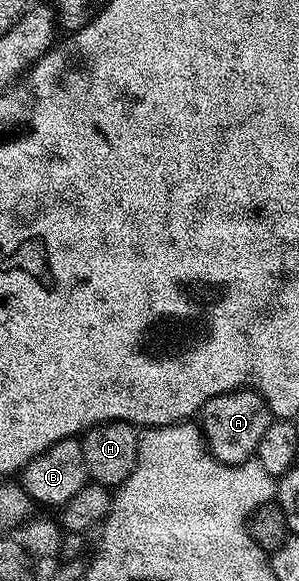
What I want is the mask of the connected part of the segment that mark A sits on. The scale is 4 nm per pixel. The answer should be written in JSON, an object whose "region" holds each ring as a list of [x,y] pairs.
{"region":[[[238,388],[235,392],[219,394],[203,405],[199,413],[199,427],[213,459],[221,464],[242,464],[256,457],[259,441],[263,439],[263,434],[267,434],[267,426],[271,426],[274,419],[269,411],[269,403],[260,394],[247,388]]]}

